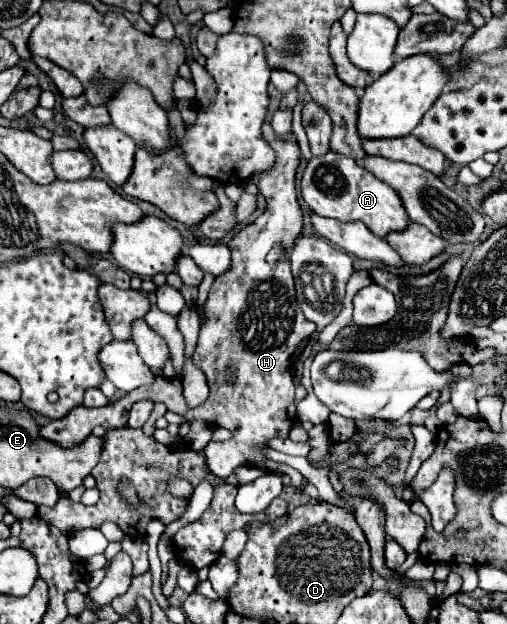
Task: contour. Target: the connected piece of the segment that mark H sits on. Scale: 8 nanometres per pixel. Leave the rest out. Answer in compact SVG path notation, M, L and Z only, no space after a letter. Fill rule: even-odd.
M263 123L263 135L267 143L277 151L277 163L275 169L263 175L255 175L251 177L251 181L267 199L267 209L257 217L255 223L247 225L231 239L229 249L233 265L231 271L217 277L209 289L205 303L207 321L201 325L197 349L193 355L195 365L201 367L207 375L211 389L209 399L203 405L189 409L183 397L181 379L167 381L161 375L155 375L155 381L151 385L139 387L111 405L99 409L77 407L67 417L47 423L45 427L41 427L43 439L55 441L61 447L75 447L75 443L87 439L97 425L105 429L119 429L127 425L131 405L135 401L151 399L153 403L165 403L169 411L185 415L187 419L203 419L233 433L227 443L205 449L209 471L217 477L227 477L239 465L261 465L265 441L289 435L297 420L291 357L295 355L297 347L313 331L317 331L317 325L307 321L303 311L299 311L287 255L303 233L303 211L295 187L295 175L301 161L299 143L293 133L285 137L275 135L269 123ZM275 245L283 247L283 259L271 265L265 257ZM227 369L237 377L235 387L227 385L225 381Z

